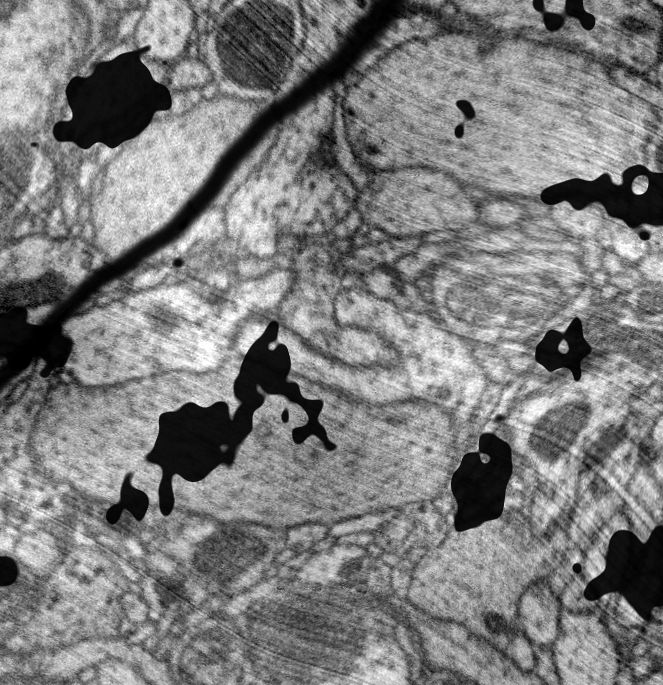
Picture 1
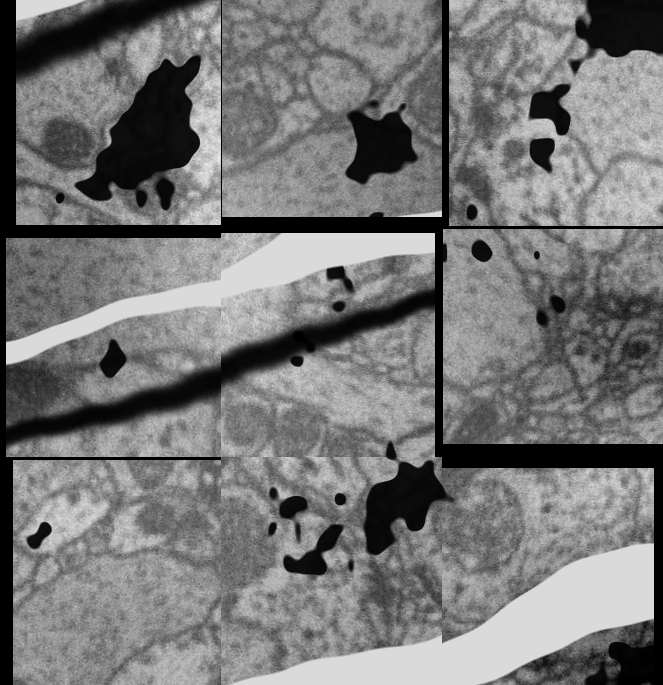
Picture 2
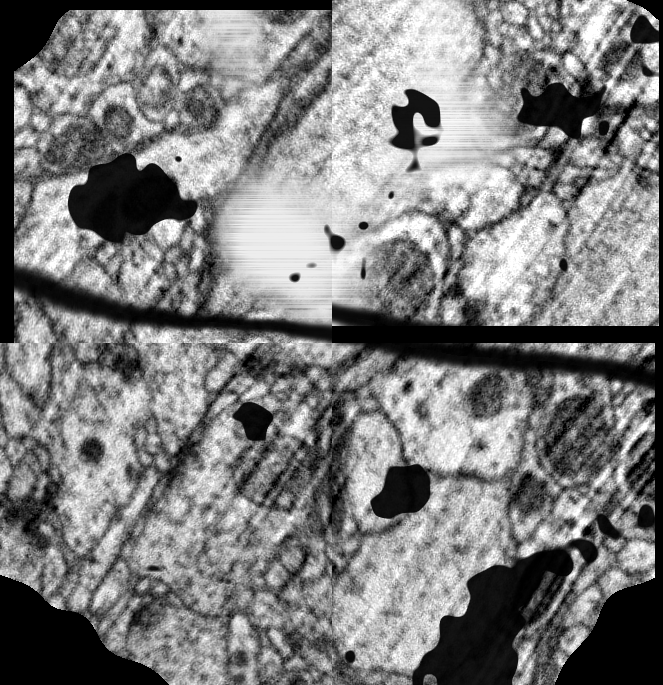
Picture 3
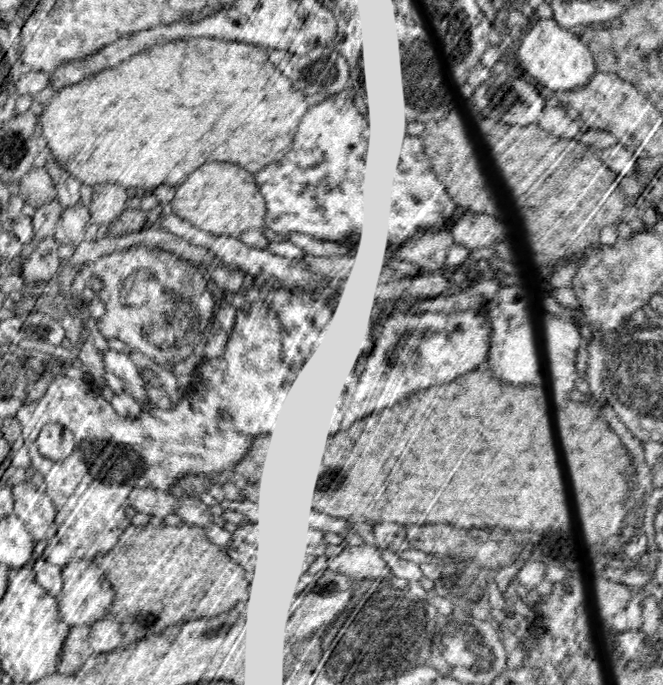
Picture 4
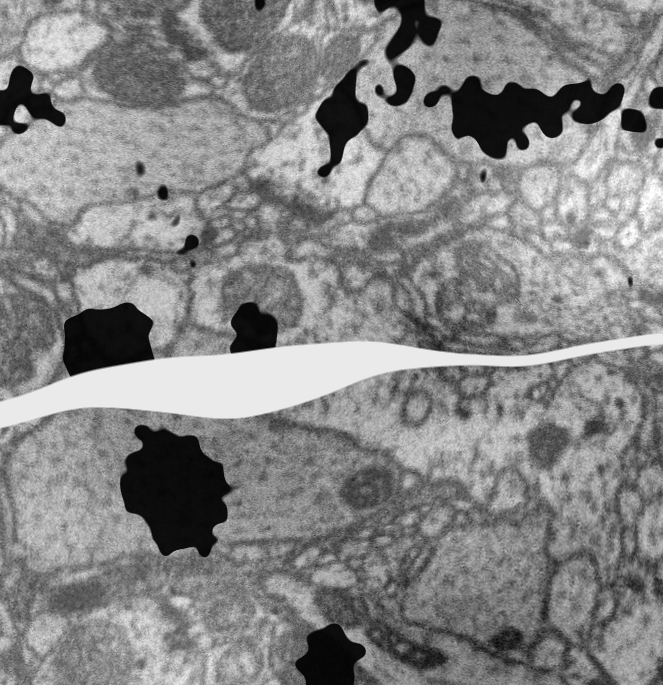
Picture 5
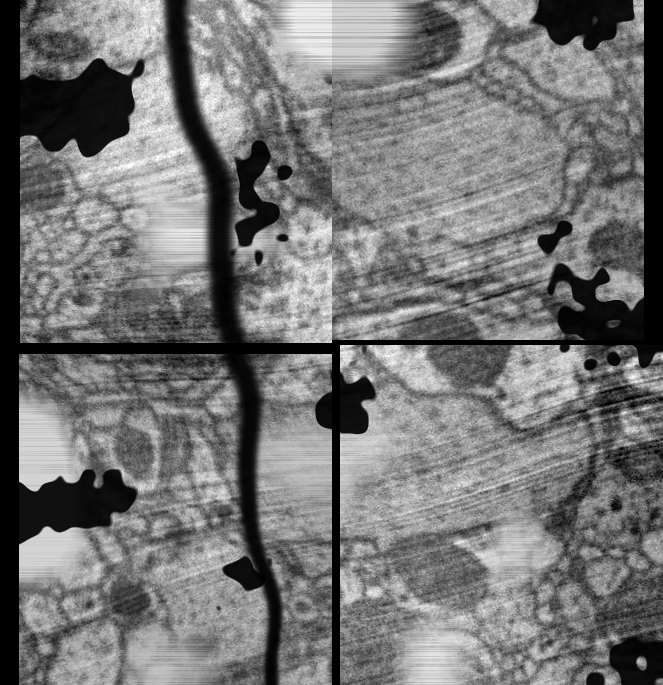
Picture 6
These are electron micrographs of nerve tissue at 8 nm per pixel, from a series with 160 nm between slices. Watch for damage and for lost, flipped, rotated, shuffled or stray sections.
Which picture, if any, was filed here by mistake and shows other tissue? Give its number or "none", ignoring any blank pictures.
none

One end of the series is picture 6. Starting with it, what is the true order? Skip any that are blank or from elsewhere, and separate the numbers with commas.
6, 1, 4, 5, 3, 2

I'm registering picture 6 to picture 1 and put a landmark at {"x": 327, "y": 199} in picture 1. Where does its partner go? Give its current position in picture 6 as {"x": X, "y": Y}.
{"x": 298, "y": 229}

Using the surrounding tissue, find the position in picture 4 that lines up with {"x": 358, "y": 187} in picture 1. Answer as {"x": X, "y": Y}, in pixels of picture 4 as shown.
{"x": 262, "y": 189}

